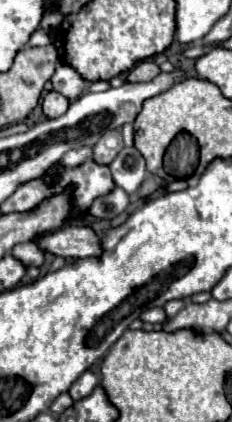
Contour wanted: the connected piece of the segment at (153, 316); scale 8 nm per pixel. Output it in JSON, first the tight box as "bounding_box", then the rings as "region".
{"bounding_box":[140,307,167,324],"region":[[[162,307],[151,308],[142,312],[140,316],[143,322],[149,322],[152,324],[164,323],[166,321],[167,315]]]}

